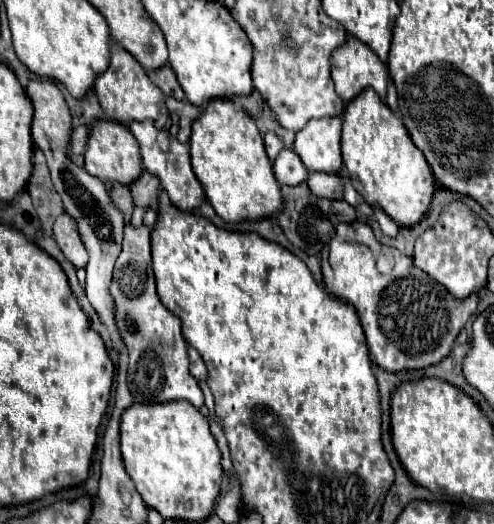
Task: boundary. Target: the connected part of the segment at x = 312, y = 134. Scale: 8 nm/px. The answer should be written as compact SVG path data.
M311 118L295 134L295 152L311 172L341 170L341 118Z

